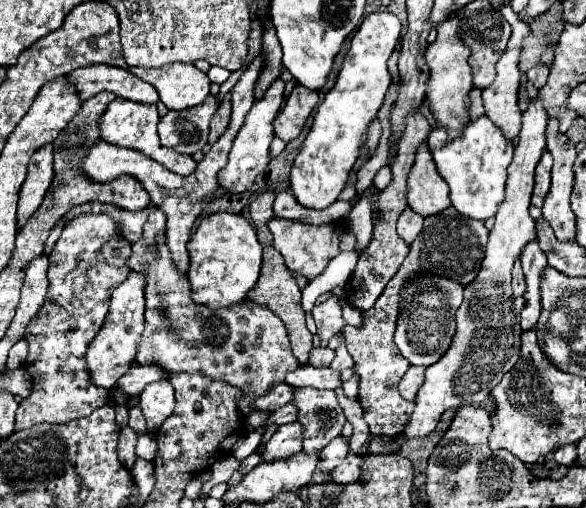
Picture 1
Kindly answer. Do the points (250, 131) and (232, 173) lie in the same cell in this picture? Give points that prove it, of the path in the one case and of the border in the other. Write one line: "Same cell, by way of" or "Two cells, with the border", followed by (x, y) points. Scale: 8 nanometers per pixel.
Same cell, by way of (232, 169)

